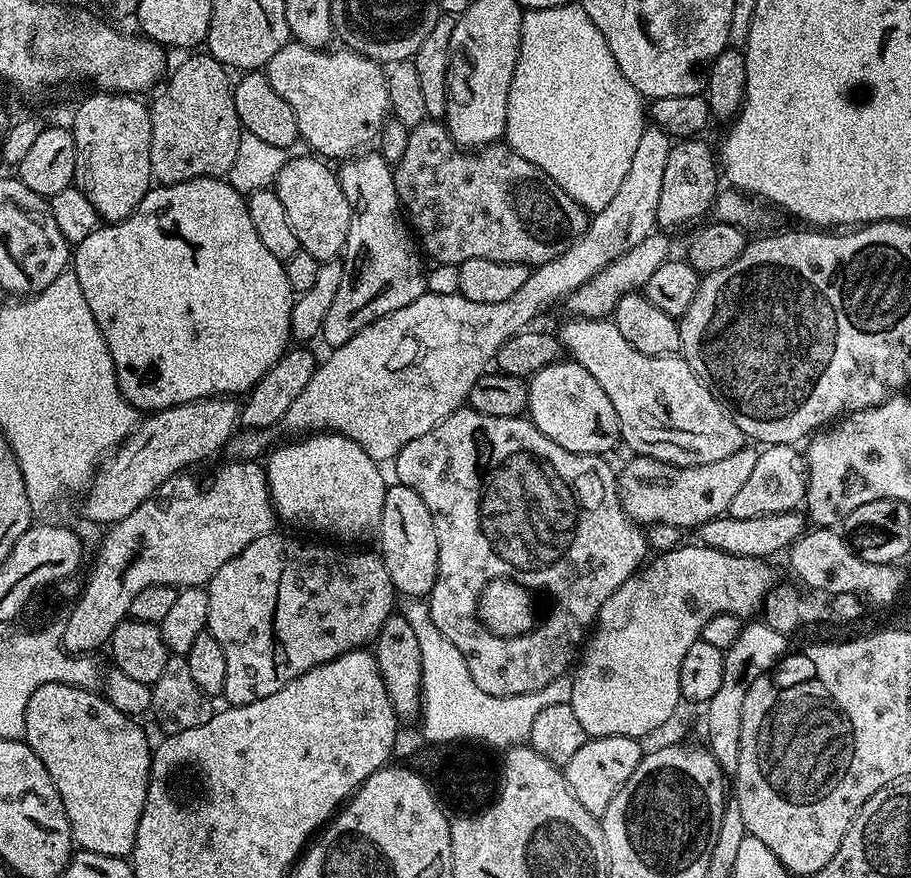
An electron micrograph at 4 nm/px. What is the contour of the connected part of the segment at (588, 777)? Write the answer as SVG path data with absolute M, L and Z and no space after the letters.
M597 736L588 739L582 750L578 750L578 754L563 765L562 771L574 798L578 798L578 802L582 802L592 816L604 816L614 794L618 794L630 774L634 774L642 755L640 744L641 741L635 736Z

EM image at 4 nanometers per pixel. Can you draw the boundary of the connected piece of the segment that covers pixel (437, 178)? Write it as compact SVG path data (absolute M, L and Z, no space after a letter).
M432 118L425 119L425 121L425 124L420 124L417 128L413 127L408 133L406 154L402 154L402 158L394 166L394 186L398 190L401 209L410 217L410 227L418 237L418 244L423 255L429 261L437 264L460 265L462 262L470 262L470 258L486 258L490 262L510 262L511 264L527 264L529 266L545 264L553 260L558 254L566 251L588 229L590 216L586 209L574 198L570 198L570 194L566 194L566 190L562 190L562 186L553 182L545 172L538 170L538 166L534 166L534 162L522 158L522 154L518 154L513 148L509 148L507 143L486 144L482 150L477 152L465 150L459 144L456 144L443 123Z

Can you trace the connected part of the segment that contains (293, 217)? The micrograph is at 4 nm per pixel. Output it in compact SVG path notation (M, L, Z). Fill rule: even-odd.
M312 154L291 157L282 166L274 185L278 198L282 198L286 218L290 218L294 238L298 238L303 252L314 254L321 262L335 260L343 253L346 230L350 230L350 202L342 194L339 175L327 167L331 168Z

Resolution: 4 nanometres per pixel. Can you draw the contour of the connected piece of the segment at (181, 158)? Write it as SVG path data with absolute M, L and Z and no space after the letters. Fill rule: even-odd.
M196 54L185 55L188 57L171 69L164 93L150 104L150 170L160 186L199 176L227 177L238 150L242 129L238 110L234 110L229 69L207 54L192 55Z

